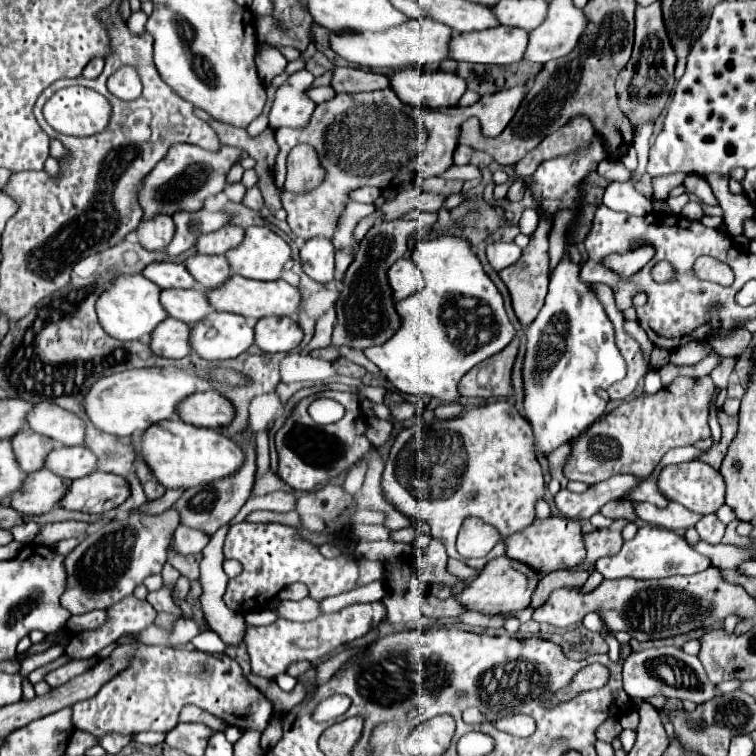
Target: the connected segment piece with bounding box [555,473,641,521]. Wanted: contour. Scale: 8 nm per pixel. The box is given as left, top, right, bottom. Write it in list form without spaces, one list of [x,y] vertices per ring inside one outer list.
[[[613,475],[597,485],[589,485],[589,489],[583,493],[561,489],[555,495],[555,505],[565,519],[591,519],[595,513],[601,511],[603,505],[607,505],[609,501],[619,501],[621,495],[627,495],[627,491],[635,489],[639,483],[641,479],[637,479],[635,475]]]

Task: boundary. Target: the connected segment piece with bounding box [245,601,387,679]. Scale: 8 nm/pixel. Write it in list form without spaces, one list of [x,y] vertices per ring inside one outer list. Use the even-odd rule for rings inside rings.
[[[383,601],[349,605],[333,615],[319,615],[309,623],[295,623],[287,619],[279,619],[267,627],[247,627],[245,643],[251,657],[251,673],[265,679],[275,679],[279,673],[285,673],[287,667],[295,661],[315,661],[337,651],[339,645],[351,643],[371,629],[375,629],[387,615],[387,607]]]

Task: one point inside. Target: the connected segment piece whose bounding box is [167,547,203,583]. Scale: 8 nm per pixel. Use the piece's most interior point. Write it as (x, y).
(188, 566)

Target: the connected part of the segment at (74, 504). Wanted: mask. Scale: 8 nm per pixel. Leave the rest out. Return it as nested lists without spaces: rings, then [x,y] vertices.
[[[95,471],[71,483],[61,507],[83,513],[105,513],[119,507],[129,497],[129,481],[121,475]]]

